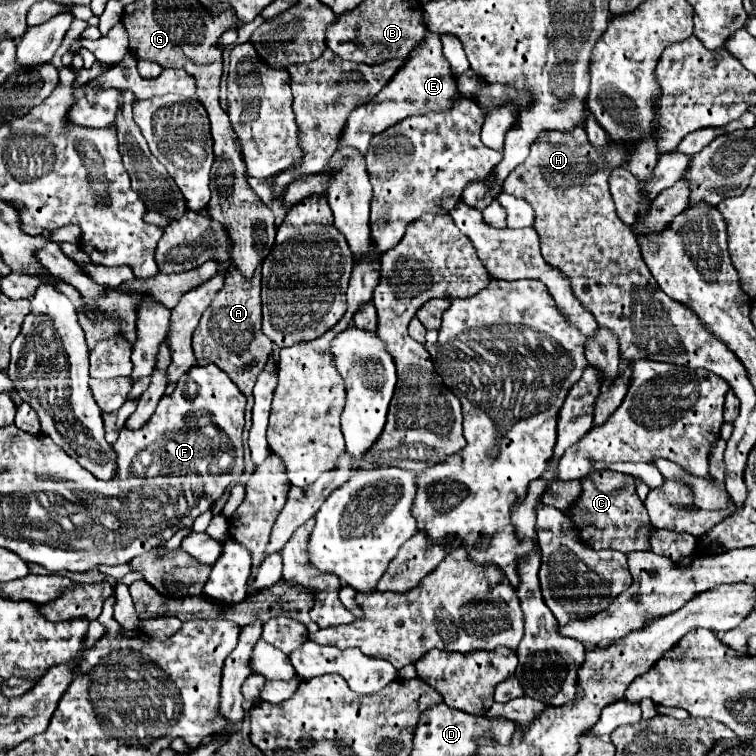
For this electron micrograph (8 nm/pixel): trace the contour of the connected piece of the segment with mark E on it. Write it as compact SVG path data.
M430 33L428 41L424 41L424 45L416 47L410 53L408 65L404 65L404 69L400 69L400 73L396 73L396 77L368 105L352 111L352 115L346 123L346 129L340 137L340 147L352 145L360 153L366 153L370 139L374 135L382 133L384 129L388 129L390 125L396 125L398 121L412 117L412 115L448 111L456 105L456 101L460 97L462 95L458 93L456 77L446 61L446 57L442 55L440 37L436 37L436 33Z

